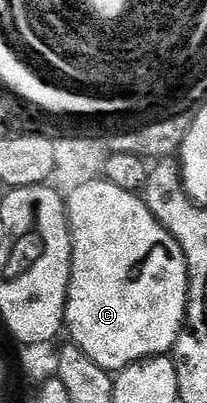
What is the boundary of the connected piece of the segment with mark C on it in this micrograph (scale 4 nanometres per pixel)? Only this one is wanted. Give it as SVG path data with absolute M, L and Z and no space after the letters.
M93 180L88 183L79 183L65 195L66 218L70 222L70 243L72 244L72 260L70 261L70 287L66 297L66 324L65 333L70 333L69 341L78 346L100 368L117 372L128 368L133 362L139 362L142 358L157 358L166 356L173 351L176 340L180 336L183 326L186 325L186 298L190 295L190 281L188 280L188 268L184 260L184 252L180 244L176 244L173 236L166 231L152 216L152 212L146 207L146 203L133 190L125 190L115 182L105 180Z

